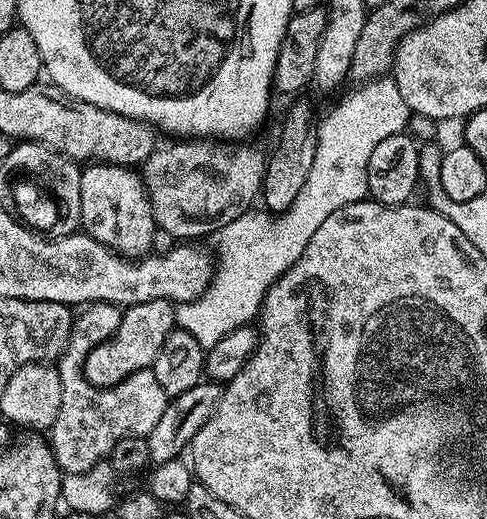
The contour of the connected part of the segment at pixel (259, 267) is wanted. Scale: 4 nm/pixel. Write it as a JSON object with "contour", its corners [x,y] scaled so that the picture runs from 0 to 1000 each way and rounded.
{"contour":[[[801,145],[749,154],[729,166],[665,231],[661,225],[653,233],[651,299],[643,303],[634,345],[618,374],[610,374],[602,397],[565,414],[540,405],[505,408],[439,449],[433,549],[402,578],[359,586],[361,626],[419,674],[446,667],[462,644],[509,630],[530,611],[544,566],[561,543],[577,536],[577,528],[585,528],[618,489],[626,489],[634,459],[651,451],[667,420],[725,389],[756,383],[758,303],[766,299],[774,274],[817,254],[836,254],[838,247],[854,272],[895,268],[895,233],[877,224],[848,222]]]}

